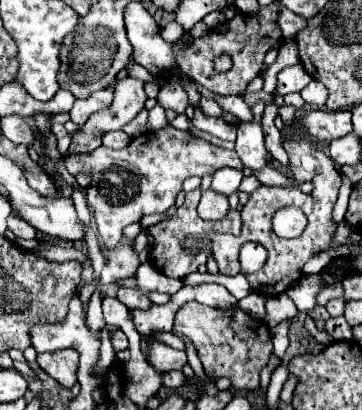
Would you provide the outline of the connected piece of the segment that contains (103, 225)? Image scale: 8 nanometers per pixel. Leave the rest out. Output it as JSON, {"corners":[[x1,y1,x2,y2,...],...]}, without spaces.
{"corners":[[167,125,165,129,143,133,131,139,131,143,119,151,99,147,89,155,67,157,65,167,73,175,81,171,91,173,93,181,85,191,87,205,93,213,103,245,115,247,129,223,137,223,143,215,165,213,169,207,173,207,185,177,213,175,213,171,221,167,241,169,243,163,235,151,215,147,203,139,193,137,189,131,179,131]]}

